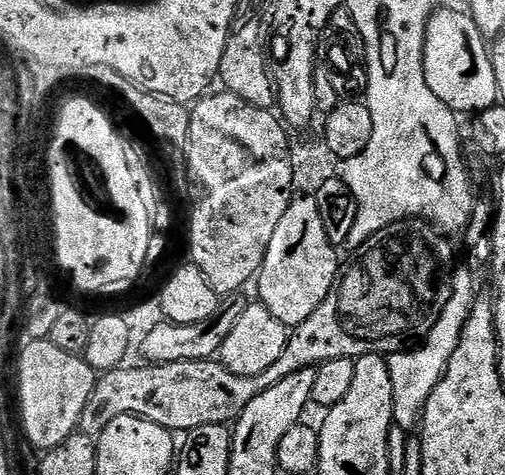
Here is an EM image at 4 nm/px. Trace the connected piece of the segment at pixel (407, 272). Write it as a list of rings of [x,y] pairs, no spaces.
[[[407,220],[397,222],[380,232],[376,232],[368,241],[359,246],[356,254],[358,259],[350,267],[341,271],[332,292],[304,320],[304,324],[293,327],[286,340],[286,351],[267,368],[260,376],[236,376],[228,368],[224,368],[217,360],[204,359],[184,360],[183,362],[164,363],[162,365],[142,364],[139,370],[107,370],[95,381],[92,396],[88,396],[88,404],[84,404],[84,412],[78,421],[78,430],[89,438],[97,439],[99,434],[116,420],[116,416],[136,416],[144,420],[152,420],[152,424],[160,424],[171,432],[189,432],[205,426],[226,426],[238,421],[238,418],[272,384],[280,384],[284,376],[292,376],[292,372],[317,368],[324,362],[341,358],[359,358],[369,354],[389,356],[400,354],[421,343],[432,332],[436,320],[444,312],[450,295],[454,292],[454,246],[447,235],[437,226],[425,220]]]

